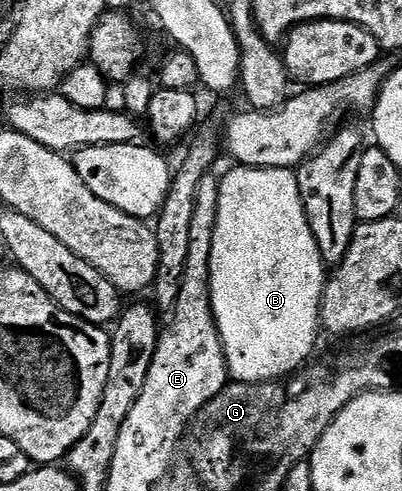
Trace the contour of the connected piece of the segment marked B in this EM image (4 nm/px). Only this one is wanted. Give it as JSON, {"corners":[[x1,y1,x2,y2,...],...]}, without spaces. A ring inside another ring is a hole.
{"corners":[[232,166,232,171,222,176,219,185,219,208,217,209,217,229,213,233,213,253,211,254,211,304,213,317,217,321,219,336,227,358,227,374,237,383,270,383,282,380,292,373,298,372,312,358,311,350,315,347,315,338,321,335,319,306,323,300,325,282,325,264,321,257,321,249,317,249,317,241,309,229,309,221,305,217,305,209,301,201,301,193,297,185,295,171,285,167,245,167]]}

